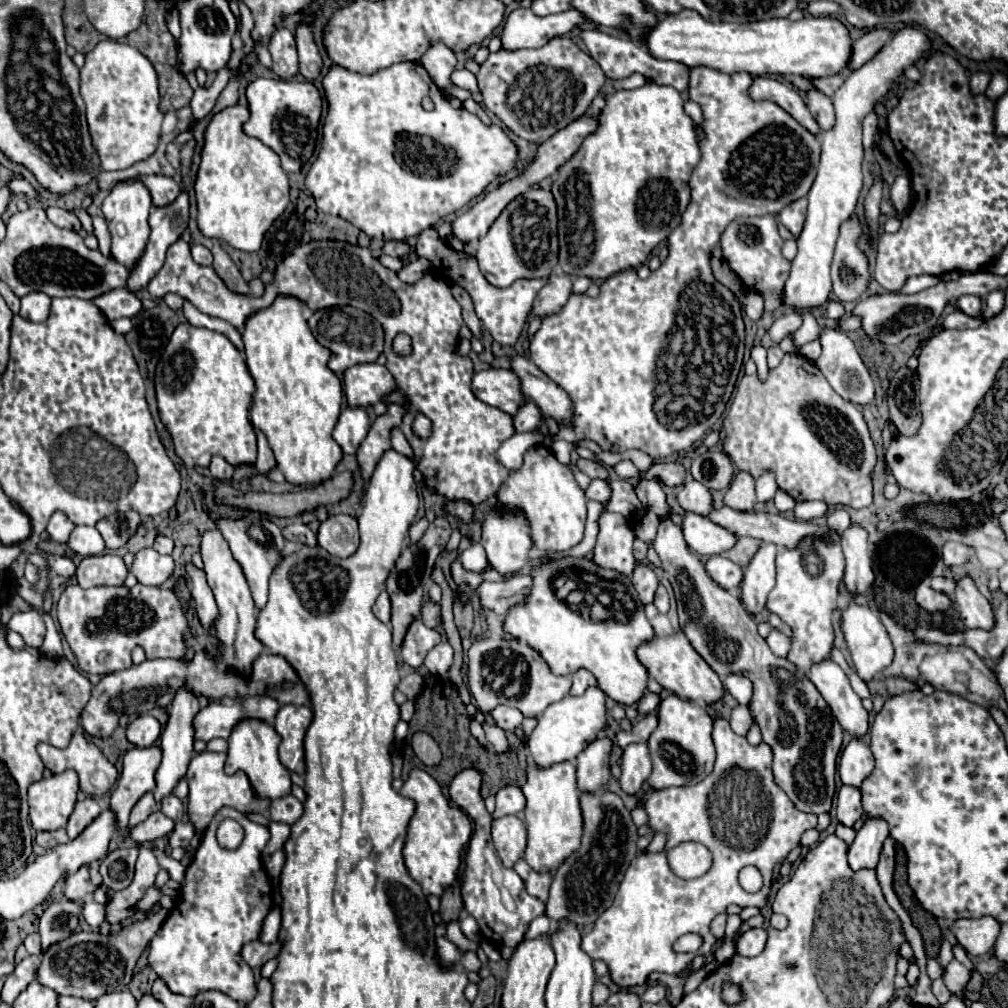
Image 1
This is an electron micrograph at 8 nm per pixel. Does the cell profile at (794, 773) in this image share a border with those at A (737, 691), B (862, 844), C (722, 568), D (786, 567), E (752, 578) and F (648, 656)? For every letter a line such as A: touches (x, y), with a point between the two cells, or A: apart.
A: touches (747, 678)
B: apart
C: touches (715, 581)
D: touches (795, 665)
E: touches (745, 608)
F: touches (704, 660)

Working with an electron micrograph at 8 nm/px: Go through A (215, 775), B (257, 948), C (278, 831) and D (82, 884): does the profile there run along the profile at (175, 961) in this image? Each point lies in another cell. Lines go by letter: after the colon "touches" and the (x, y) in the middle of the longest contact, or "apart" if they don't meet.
A: touches (222, 808)
B: touches (242, 958)
C: touches (267, 841)
D: apart

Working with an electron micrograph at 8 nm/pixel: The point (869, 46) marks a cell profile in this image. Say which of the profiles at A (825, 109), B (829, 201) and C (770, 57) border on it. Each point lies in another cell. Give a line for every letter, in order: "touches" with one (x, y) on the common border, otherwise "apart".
A: apart
B: touches (874, 54)
C: touches (850, 56)

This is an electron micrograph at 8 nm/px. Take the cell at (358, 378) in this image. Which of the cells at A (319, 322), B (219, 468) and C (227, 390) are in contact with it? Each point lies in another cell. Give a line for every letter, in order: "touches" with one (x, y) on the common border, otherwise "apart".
A: touches (359, 364)
B: apart
C: apart

